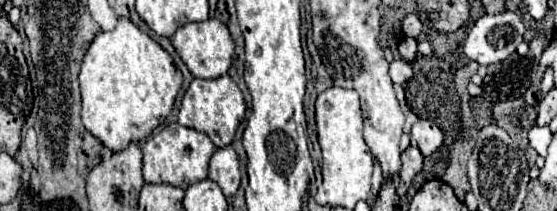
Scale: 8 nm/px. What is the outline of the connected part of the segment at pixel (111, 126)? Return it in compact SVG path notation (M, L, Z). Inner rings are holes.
M120 16L114 30L100 30L90 42L80 70L80 94L82 94L82 124L112 152L124 150L130 142L148 138L156 126L162 124L172 112L176 94L182 86L182 72L174 66L172 56L144 30L140 30L128 16Z

